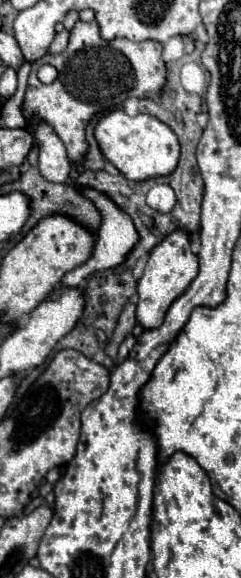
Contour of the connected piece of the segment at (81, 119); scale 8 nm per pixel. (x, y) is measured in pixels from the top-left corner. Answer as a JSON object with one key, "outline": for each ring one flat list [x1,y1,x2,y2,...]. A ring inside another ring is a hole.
{"outline":[[76,21,68,47,60,55,44,55,40,61,34,61,34,71,42,65,50,63,58,69,58,79,52,85,44,85,38,81,36,73,30,73,28,89,24,97,24,115,40,115,46,123,50,123,56,135,66,145,70,161,82,161,88,145,84,139,84,127,92,115,110,111,120,107,128,97,148,97,158,99,166,65,162,61,162,45,156,41,140,41,134,43,130,39,114,39,106,41,106,63,104,63,104,39,98,35,96,21,82,23]]}

